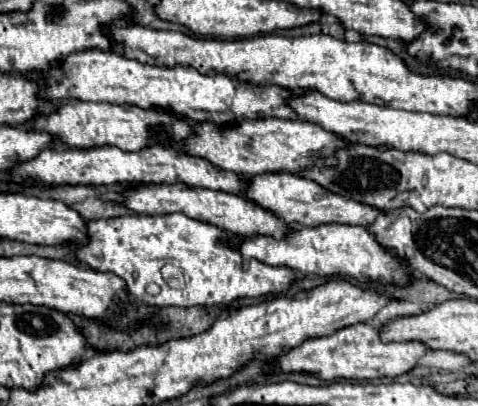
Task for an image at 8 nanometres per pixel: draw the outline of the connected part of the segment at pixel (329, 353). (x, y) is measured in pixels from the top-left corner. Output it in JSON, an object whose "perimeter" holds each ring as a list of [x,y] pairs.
{"perimeter":[[[356,323],[328,337],[306,339],[300,347],[294,347],[292,351],[280,355],[276,363],[282,367],[284,373],[292,373],[292,371],[310,373],[324,381],[332,381],[332,379],[364,381],[364,379],[380,379],[380,377],[398,377],[402,373],[408,373],[430,351],[430,347],[420,341],[384,343],[380,339],[380,333],[382,333],[380,325]]]}

